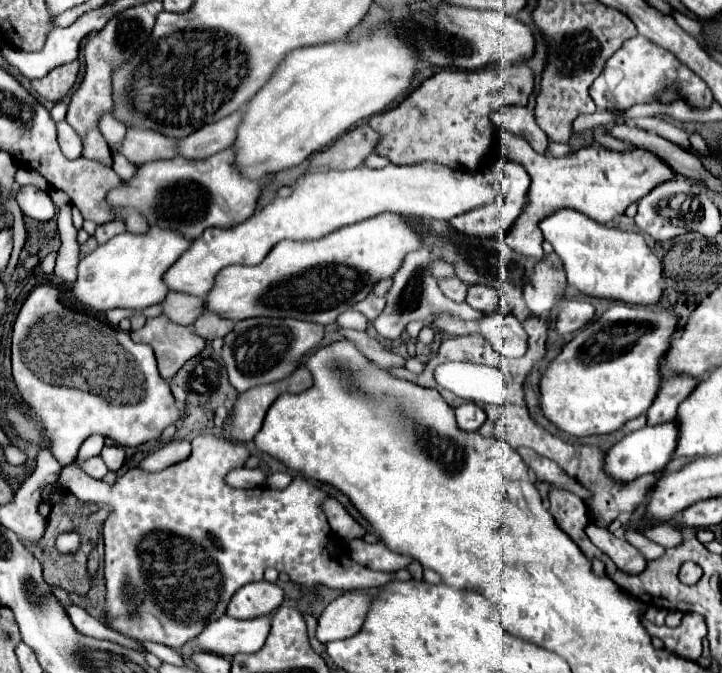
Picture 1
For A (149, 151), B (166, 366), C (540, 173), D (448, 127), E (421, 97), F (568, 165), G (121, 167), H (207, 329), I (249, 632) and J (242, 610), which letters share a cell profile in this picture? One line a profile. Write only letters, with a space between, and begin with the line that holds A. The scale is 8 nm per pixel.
A
B
C F
D E
G
H
I
J

